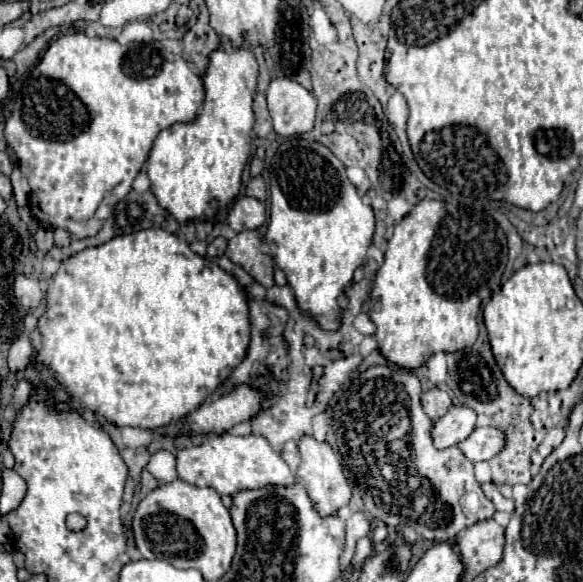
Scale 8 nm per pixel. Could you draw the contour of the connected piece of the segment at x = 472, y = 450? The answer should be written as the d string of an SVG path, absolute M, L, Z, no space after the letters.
M485 426L485 428L475 428L471 436L457 446L471 462L481 462L481 460L491 460L503 448L503 444L505 444L503 432Z

